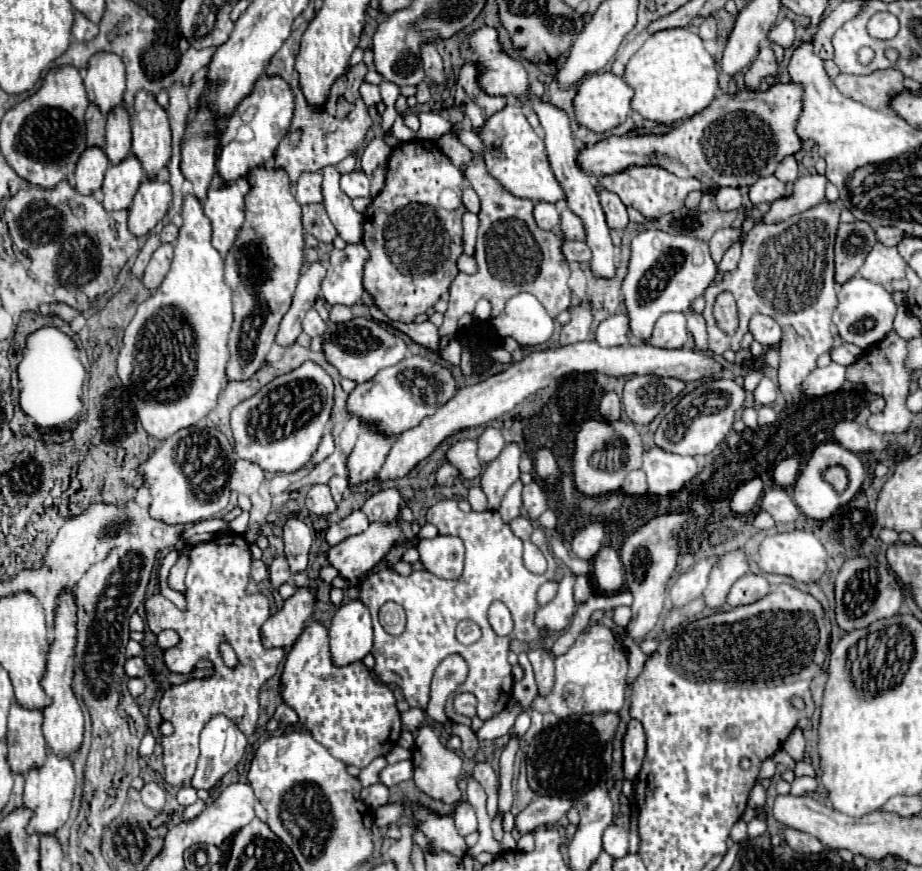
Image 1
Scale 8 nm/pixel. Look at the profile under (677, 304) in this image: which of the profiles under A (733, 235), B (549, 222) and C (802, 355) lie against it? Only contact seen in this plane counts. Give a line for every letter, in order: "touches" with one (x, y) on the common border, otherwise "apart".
A: touches (710, 254)
B: apart
C: touches (705, 320)

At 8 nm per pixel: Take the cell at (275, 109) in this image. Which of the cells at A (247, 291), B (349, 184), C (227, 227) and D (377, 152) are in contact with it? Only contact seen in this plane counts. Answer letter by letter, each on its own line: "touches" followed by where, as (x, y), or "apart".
A: touches (252, 168)
B: apart
C: touches (235, 180)
D: apart

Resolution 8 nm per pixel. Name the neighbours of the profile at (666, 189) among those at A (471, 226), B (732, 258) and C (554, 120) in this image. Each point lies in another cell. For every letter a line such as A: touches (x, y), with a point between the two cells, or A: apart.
A: apart
B: apart
C: touches (596, 186)

